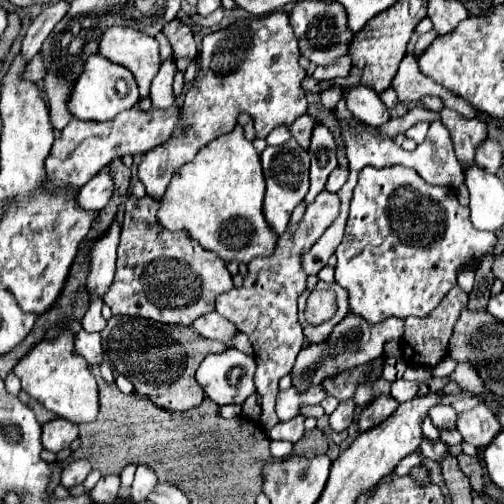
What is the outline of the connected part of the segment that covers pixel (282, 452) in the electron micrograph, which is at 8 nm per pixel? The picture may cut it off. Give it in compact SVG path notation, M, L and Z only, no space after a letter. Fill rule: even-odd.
M270 441L270 451L275 458L281 460L288 457L293 448L293 444L287 441Z

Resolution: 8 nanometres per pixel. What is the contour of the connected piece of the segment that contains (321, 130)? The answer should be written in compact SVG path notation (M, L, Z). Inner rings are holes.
M319 122L315 124L307 152L311 156L311 188L305 196L305 202L311 204L315 200L315 196L321 190L325 190L325 180L329 178L331 170L337 168L335 140L333 140L333 134L329 132L327 126L323 126Z

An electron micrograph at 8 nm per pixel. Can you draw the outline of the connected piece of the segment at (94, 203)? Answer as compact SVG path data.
M99 172L79 190L77 206L91 212L101 210L109 202L111 194L113 194L113 180L109 172Z

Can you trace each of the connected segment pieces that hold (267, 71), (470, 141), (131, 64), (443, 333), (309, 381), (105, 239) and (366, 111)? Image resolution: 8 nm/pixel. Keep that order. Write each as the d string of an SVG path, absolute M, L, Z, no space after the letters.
M275 12L255 22L237 20L219 32L207 34L199 58L201 70L183 98L181 118L189 128L177 132L169 144L147 152L139 162L139 180L153 200L161 200L173 172L177 172L181 164L193 160L205 144L237 126L239 112L247 112L253 118L257 138L267 138L273 128L291 126L297 116L307 112L307 98L301 88L305 70L297 62L299 46L285 12Z
M443 108L439 116L453 136L457 160L463 166L469 164L469 160L473 160L473 150L477 150L477 144L487 138L487 124L479 118L465 118L451 108Z
M113 26L103 34L99 42L99 52L105 58L129 68L137 80L141 98L149 96L151 80L161 66L159 42L155 38L133 28Z
M455 286L455 288L449 290L445 300L425 320L407 318L405 320L405 334L401 338L403 358L409 364L423 364L425 368L433 368L435 364L439 364L447 356L447 346L449 346L449 338L451 338L453 326L455 326L457 316L461 314L461 310L465 306L467 306L467 292L461 286Z
M349 314L333 328L333 332L329 334L327 340L323 340L319 344L311 344L299 352L297 362L291 368L293 388L297 388L297 392L305 392L309 386L319 386L327 378L335 378L337 374L341 374L349 368L363 366L363 364L379 358L383 354L385 342L399 340L401 332L403 332L403 320L389 318L379 324L371 324L357 314Z
M115 218L111 228L105 232L91 248L91 270L87 278L87 292L103 296L107 286L113 282L115 274L115 260L117 260L117 246L121 236L121 220Z
M351 86L347 88L345 94L345 104L351 110L351 114L355 118L359 118L361 122L373 124L373 126L383 126L389 120L389 110L387 106L379 100L377 92L369 86Z

